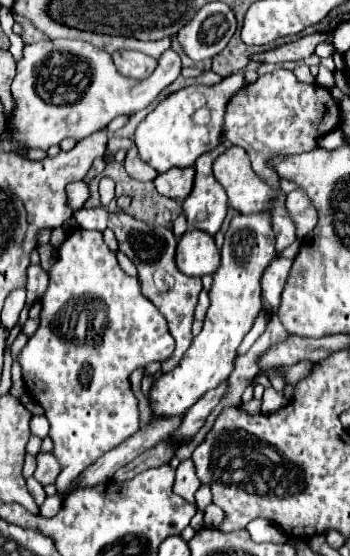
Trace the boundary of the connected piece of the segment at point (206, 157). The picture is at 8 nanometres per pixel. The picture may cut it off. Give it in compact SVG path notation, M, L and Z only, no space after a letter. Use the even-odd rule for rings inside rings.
M222 142L218 150L206 152L196 160L194 188L182 204L184 214L188 218L188 226L192 226L196 230L204 230L212 236L220 230L220 226L226 218L226 212L228 212L226 192L212 174L212 162L224 150L226 150L226 144Z

